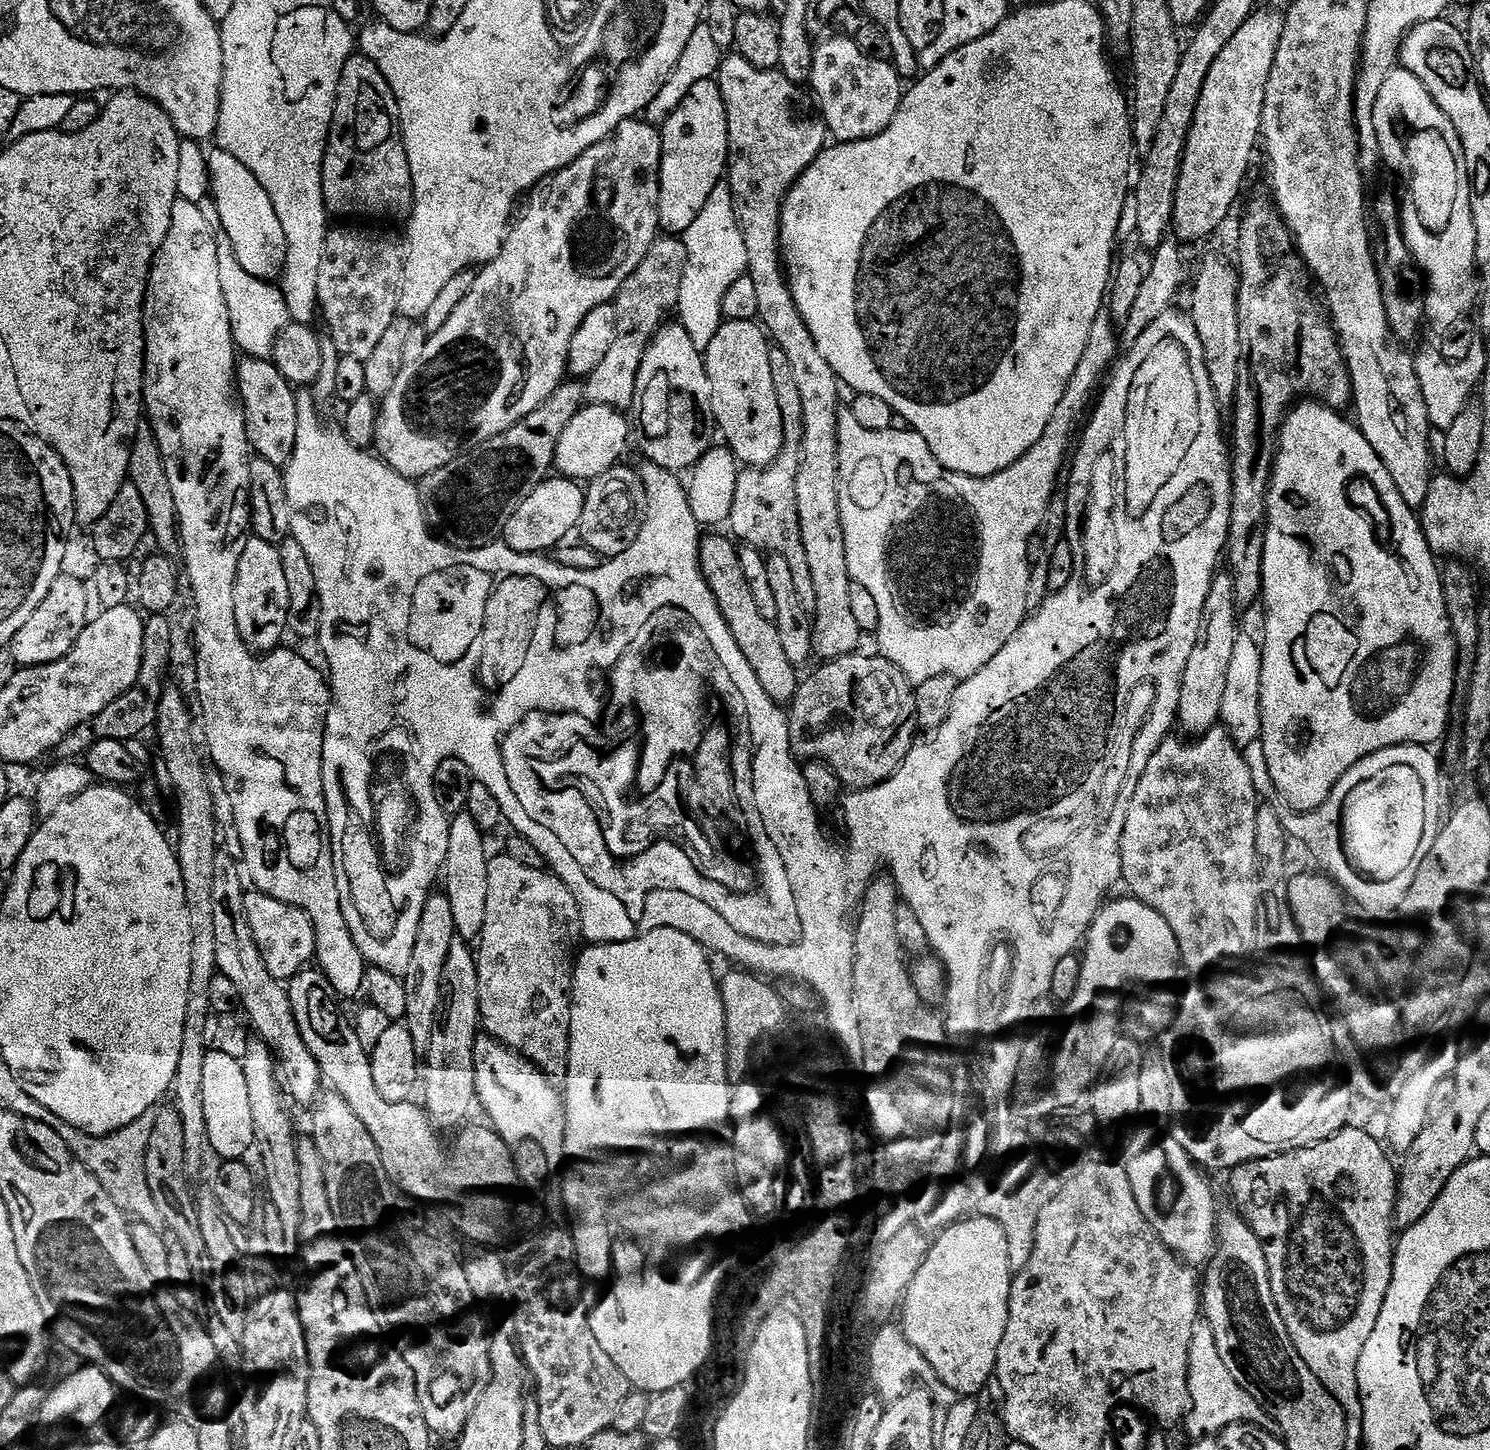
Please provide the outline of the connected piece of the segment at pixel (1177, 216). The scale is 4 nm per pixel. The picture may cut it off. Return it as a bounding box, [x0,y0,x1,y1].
[1172,7,1285,241]

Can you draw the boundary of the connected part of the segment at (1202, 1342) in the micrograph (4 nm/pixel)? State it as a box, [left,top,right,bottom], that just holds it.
[1188,1322,1270,1428]

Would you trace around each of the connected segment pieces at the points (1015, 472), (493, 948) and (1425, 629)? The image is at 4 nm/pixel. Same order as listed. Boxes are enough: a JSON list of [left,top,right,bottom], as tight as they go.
[[838,328,1120,686],[476,854,582,1078],[1258,402,1456,814]]

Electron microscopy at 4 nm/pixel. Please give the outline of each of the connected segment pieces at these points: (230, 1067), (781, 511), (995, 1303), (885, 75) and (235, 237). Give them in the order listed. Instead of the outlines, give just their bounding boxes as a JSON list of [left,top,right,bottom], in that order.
[[202,1051,256,1161],[730,455,816,610],[902,1214,1014,1397],[810,34,902,144],[208,150,288,281]]

